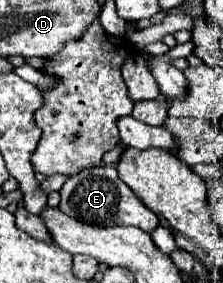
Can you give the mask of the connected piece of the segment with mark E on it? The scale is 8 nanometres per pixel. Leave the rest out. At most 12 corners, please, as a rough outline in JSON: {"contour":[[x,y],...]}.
{"contour":[[114,166],[60,188],[60,210],[94,226],[152,232],[158,218]]}

